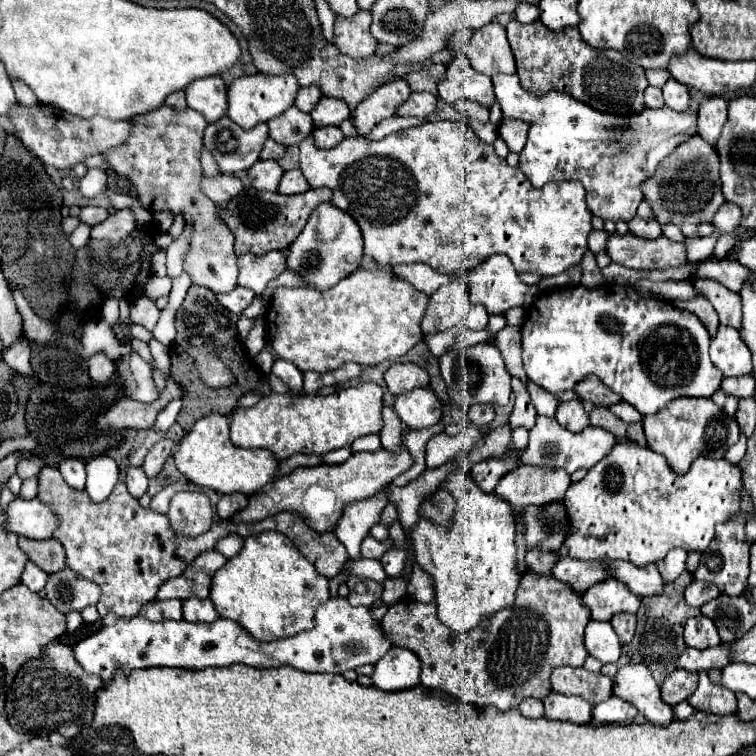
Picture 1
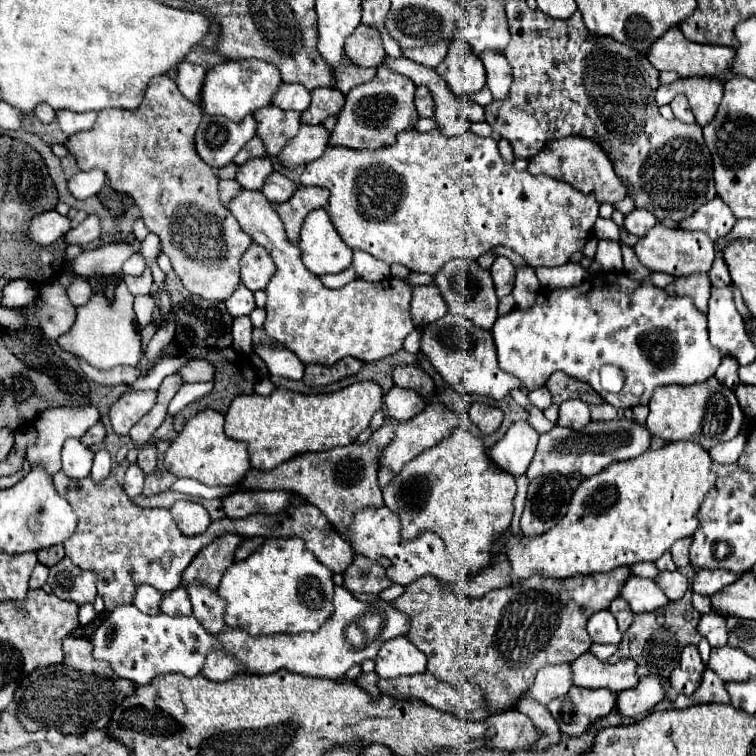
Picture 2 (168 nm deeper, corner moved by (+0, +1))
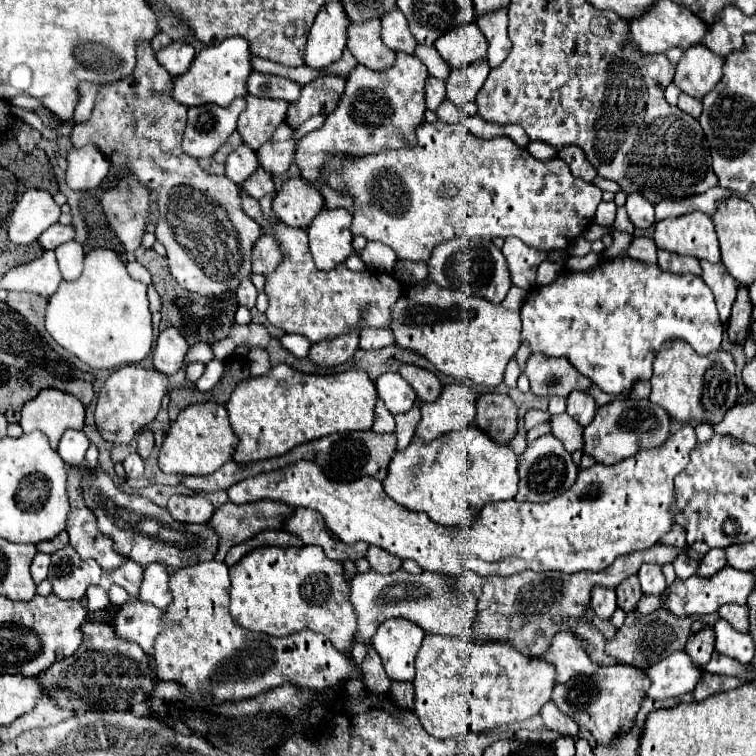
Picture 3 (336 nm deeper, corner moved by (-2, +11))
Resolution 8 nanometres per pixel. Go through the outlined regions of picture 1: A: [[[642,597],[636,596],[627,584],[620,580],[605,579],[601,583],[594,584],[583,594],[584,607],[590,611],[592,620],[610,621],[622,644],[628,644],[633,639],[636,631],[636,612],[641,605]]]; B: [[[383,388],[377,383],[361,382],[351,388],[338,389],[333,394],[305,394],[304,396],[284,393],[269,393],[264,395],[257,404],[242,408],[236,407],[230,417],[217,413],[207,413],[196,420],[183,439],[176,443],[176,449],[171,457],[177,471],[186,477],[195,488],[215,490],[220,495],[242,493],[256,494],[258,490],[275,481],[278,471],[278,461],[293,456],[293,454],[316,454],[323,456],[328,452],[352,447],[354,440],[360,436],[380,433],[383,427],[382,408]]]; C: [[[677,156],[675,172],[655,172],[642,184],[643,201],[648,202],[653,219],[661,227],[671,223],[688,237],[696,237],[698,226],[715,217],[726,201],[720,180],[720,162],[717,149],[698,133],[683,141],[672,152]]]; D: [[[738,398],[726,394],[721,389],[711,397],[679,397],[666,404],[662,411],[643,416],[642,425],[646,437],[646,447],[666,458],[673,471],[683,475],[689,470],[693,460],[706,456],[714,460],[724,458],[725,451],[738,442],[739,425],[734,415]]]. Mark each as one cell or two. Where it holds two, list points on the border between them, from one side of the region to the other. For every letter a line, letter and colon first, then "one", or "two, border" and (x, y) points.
A: two, border (635, 614), (619, 611), (610, 620)
B: two, border (229, 418), (229, 438), (236, 445), (248, 448), (264, 448), (278, 460)
C: one
D: two, border (709, 397), (727, 414), (733, 416)

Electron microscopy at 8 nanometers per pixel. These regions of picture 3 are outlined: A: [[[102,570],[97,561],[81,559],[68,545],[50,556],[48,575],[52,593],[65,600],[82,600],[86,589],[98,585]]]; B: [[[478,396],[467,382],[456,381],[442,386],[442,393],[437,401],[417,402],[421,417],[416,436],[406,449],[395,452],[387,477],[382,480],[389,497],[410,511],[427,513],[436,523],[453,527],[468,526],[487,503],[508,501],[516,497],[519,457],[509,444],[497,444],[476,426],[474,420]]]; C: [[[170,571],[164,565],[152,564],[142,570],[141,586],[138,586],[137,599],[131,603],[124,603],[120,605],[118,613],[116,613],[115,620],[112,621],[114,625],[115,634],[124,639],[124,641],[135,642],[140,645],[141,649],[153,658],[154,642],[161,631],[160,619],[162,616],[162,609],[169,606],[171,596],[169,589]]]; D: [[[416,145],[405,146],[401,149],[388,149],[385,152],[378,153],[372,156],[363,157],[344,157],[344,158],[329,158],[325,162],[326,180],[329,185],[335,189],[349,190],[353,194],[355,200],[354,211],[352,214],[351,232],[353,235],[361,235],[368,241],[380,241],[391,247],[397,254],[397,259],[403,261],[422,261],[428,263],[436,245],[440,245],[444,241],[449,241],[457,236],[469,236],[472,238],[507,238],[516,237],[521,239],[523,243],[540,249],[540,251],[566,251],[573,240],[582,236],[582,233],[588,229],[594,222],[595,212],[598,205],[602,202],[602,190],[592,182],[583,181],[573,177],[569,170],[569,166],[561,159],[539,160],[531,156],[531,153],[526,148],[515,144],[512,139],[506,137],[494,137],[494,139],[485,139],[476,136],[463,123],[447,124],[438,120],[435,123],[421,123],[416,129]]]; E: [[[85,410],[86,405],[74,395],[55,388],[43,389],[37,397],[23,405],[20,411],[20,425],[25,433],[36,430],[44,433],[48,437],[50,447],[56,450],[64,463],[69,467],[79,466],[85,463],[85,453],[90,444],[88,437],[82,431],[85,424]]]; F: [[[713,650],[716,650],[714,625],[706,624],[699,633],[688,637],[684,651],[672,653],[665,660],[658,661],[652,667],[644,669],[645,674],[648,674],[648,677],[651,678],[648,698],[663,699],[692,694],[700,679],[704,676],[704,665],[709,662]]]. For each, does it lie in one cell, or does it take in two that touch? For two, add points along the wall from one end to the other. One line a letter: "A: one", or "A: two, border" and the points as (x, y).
A: one
B: two, border (474, 423), (467, 424), (458, 430), (444, 432), (427, 441), (418, 435), (416, 436)
C: two, border (136, 599), (142, 603), (153, 604), (161, 609)
D: one
E: two, border (81, 430), (77, 428), (66, 429), (60, 436), (56, 449)
F: two, border (684, 649), (688, 657), (703, 668)

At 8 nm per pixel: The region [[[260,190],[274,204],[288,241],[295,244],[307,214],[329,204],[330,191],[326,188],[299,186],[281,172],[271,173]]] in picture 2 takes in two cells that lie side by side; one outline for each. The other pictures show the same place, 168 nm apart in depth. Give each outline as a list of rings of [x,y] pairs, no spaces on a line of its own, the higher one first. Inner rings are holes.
[[[273,172],[266,179],[266,183],[261,187],[261,194],[265,195],[265,198],[270,203],[284,203],[286,200],[291,199],[297,189],[299,189],[297,183],[293,183],[287,175],[283,173]]]
[[[302,187],[291,199],[284,203],[274,203],[274,209],[279,215],[288,241],[297,243],[303,220],[315,209],[326,208],[329,204],[330,191],[324,187]]]

